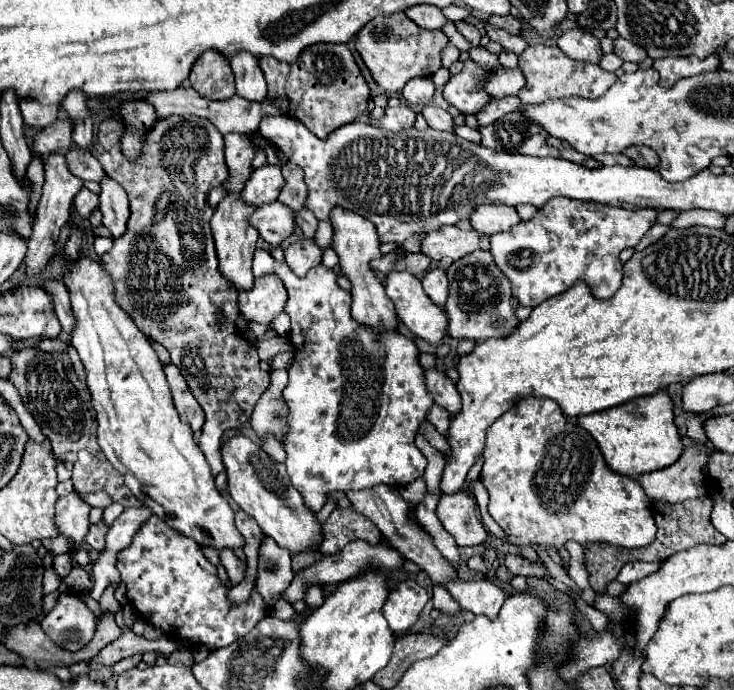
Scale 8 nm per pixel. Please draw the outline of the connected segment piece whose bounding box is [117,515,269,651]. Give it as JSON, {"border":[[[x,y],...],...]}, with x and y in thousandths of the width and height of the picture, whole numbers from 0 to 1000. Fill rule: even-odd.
{"border":[[[208,746],[206,755],[200,755],[200,761],[189,767],[189,772],[184,772],[178,790],[159,804],[159,825],[165,830],[165,842],[173,851],[173,868],[192,888],[192,894],[200,897],[208,909],[219,912],[228,923],[252,929],[263,938],[277,935],[285,943],[309,938],[317,929],[334,923],[358,894],[366,891],[358,865],[347,854],[342,857],[342,865],[334,874],[315,874],[312,854],[317,851],[317,845],[312,839],[301,842],[296,836],[293,819],[287,819],[282,807],[274,801],[274,793],[266,784],[260,784],[260,778],[252,778],[244,770],[233,767],[214,746]]]}

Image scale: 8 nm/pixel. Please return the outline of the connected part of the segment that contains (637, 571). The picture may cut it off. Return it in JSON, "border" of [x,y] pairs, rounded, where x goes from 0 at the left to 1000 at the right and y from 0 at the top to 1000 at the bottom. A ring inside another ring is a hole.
{"border":[[[862,813],[862,816],[854,816],[854,819],[849,819],[846,830],[841,833],[841,842],[846,842],[846,845],[857,848],[857,845],[862,845],[862,842],[871,842],[871,839],[876,839],[876,836],[881,836],[881,833],[892,830],[898,822],[901,822],[901,813],[895,813],[895,816]]]}

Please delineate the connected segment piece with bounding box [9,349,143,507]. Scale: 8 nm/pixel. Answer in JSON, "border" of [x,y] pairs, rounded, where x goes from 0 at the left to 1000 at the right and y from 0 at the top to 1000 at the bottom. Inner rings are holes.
{"border":[[[56,506],[18,509],[12,552],[26,567],[34,593],[48,604],[56,625],[67,633],[72,645],[72,659],[83,671],[99,671],[99,703],[105,714],[143,712],[154,720],[154,726],[165,729],[168,735],[195,735],[195,729],[168,700],[168,688],[151,677],[151,671],[135,651],[129,639],[132,610],[113,584],[105,564],[91,549],[89,532],[78,514]]]}

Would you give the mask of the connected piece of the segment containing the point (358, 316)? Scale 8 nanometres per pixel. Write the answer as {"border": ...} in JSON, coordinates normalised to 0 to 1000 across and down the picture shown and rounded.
{"border":[[[454,300],[454,306],[451,306],[451,326],[454,326],[451,361],[462,372],[462,387],[465,387],[467,399],[478,407],[478,430],[481,430],[478,457],[481,457],[481,462],[495,468],[495,471],[505,471],[511,480],[541,477],[538,442],[525,428],[525,416],[511,401],[511,393],[503,384],[508,375],[516,375],[522,370],[519,361],[516,361],[519,349],[514,343],[511,326],[503,317],[492,314],[489,309],[481,309],[481,306],[467,303],[467,300]]]}

